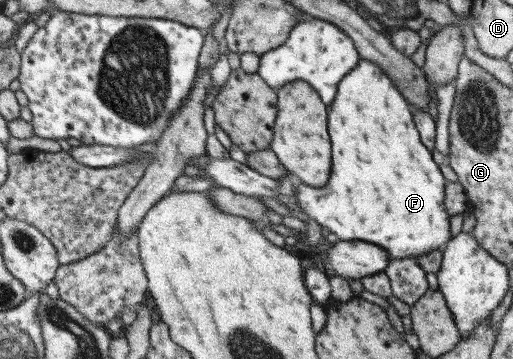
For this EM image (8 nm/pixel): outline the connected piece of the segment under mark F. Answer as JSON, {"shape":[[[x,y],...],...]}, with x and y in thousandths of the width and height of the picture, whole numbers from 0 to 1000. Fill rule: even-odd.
{"shape":[[[702,167],[692,187],[674,203],[674,212],[657,234],[657,259],[639,298],[637,365],[645,384],[647,457],[641,504],[624,524],[612,524],[593,510],[579,518],[575,563],[587,588],[604,610],[614,613],[626,635],[639,635],[647,652],[655,652],[661,669],[698,669],[713,677],[729,677],[754,696],[758,724],[778,719],[813,719],[828,702],[854,694],[865,674],[873,677],[881,663],[877,652],[875,596],[867,588],[867,513],[869,499],[858,476],[856,460],[842,443],[836,412],[823,401],[803,312],[799,312],[797,284],[784,267],[784,259],[768,240],[766,223],[745,195],[745,187],[731,173]]]}

